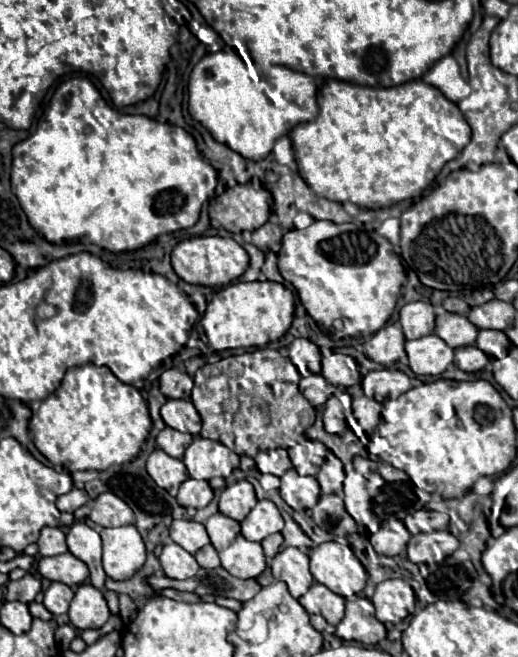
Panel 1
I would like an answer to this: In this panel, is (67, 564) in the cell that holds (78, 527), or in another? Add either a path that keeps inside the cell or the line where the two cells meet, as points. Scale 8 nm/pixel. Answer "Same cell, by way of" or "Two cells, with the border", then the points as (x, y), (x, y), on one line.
Two cells, with the border (69, 551), (89, 567), (90, 576), (88, 582)

